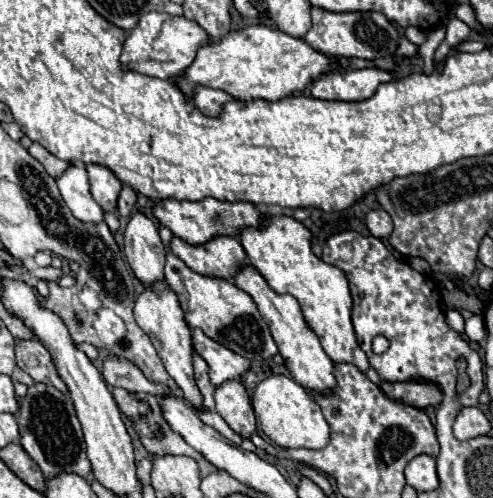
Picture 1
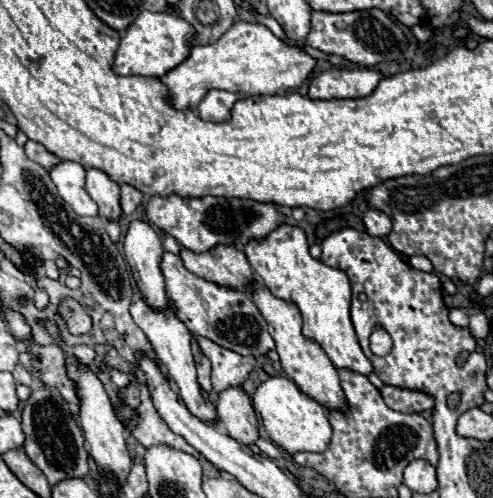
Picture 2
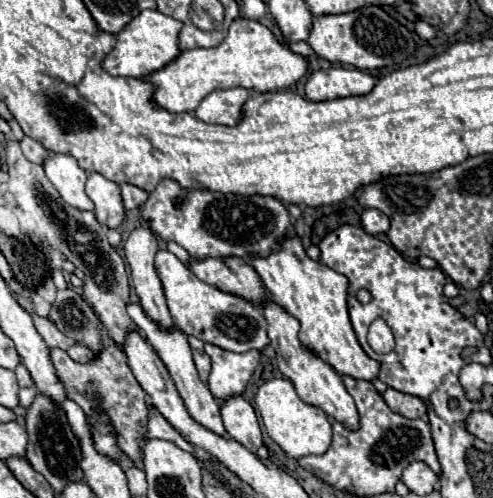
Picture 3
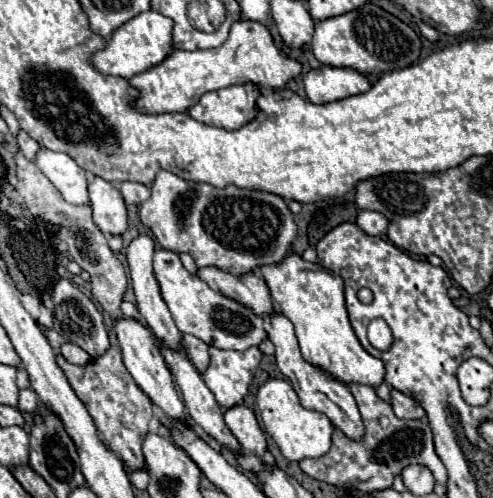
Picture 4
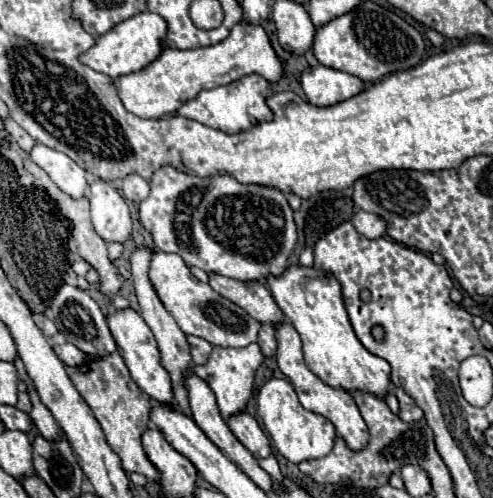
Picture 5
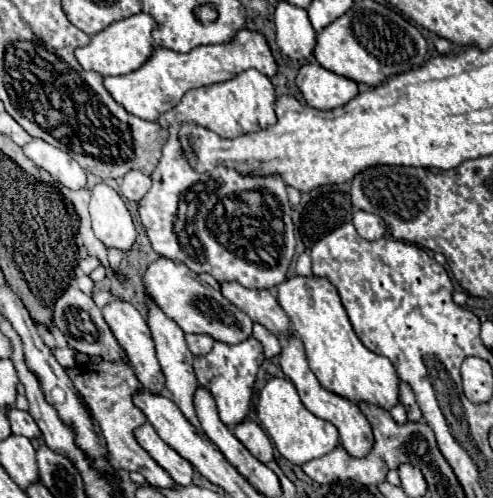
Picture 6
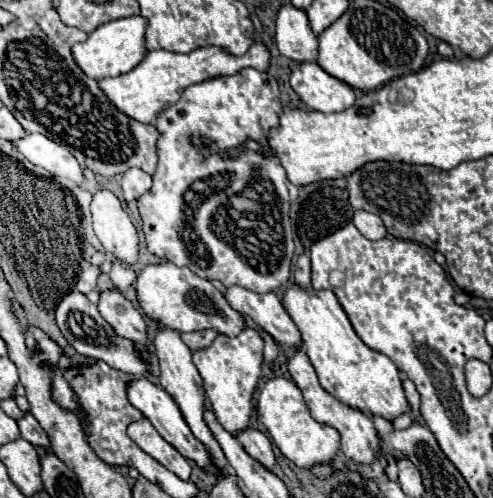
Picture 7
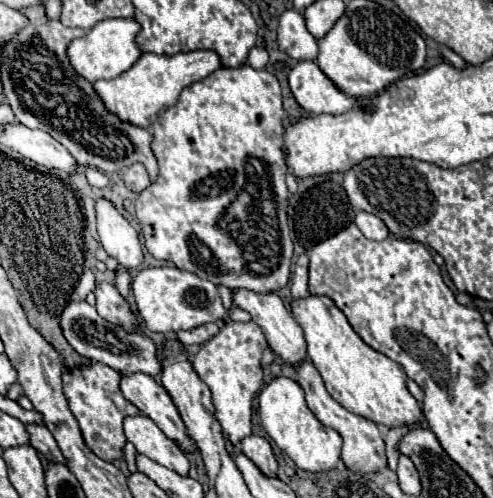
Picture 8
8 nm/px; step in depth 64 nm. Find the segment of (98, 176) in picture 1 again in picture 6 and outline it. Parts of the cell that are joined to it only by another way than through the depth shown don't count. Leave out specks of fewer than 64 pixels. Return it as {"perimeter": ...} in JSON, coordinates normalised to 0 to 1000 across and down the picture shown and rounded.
{"perimeter":[[[199,365],[187,378],[183,434],[187,434],[191,470],[215,494],[243,498],[247,506],[264,502],[276,478],[268,434],[243,390],[215,365]]]}

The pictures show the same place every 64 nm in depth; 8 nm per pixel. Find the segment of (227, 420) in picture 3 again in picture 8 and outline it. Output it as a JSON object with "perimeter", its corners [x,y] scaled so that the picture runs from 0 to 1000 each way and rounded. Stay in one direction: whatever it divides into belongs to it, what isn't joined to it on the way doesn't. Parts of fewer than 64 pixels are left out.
{"perimeter":[[[499,876],[491,880],[487,888],[487,904],[540,952],[540,956],[560,956],[560,944],[564,944],[564,928],[556,920],[556,908],[552,908],[552,896],[540,880],[531,876]]]}

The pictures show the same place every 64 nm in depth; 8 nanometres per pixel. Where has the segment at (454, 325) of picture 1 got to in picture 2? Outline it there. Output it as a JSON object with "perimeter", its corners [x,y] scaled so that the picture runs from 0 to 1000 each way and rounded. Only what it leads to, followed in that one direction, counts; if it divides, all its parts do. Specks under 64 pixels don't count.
{"perimeter":[[[915,620],[911,641],[927,657],[945,659],[951,651],[951,637],[943,631],[939,620]]]}

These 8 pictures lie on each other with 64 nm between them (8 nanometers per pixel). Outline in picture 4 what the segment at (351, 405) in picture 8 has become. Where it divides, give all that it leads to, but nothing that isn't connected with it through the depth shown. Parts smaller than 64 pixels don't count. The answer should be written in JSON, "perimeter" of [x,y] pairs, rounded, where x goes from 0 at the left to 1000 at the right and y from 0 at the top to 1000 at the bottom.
{"perimeter":[[[584,506],[572,526],[527,534],[527,550],[535,554],[556,614],[568,631],[576,631],[600,655],[600,675],[609,687],[613,715],[669,747],[690,767],[726,767],[767,775],[779,763],[779,727],[751,715],[734,691],[726,687],[698,606],[698,562],[677,546],[653,538],[649,530],[621,526],[609,510]]]}

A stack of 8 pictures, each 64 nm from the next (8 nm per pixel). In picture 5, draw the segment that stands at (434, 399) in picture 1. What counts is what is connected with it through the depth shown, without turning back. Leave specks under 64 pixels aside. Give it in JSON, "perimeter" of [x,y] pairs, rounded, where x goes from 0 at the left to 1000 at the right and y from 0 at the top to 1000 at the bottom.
{"perimeter":[[[803,779],[799,783],[807,807],[811,807],[811,823],[807,823],[807,839],[815,839],[819,847],[844,847],[860,835],[860,827],[848,819],[848,811],[815,783],[815,779]]]}

